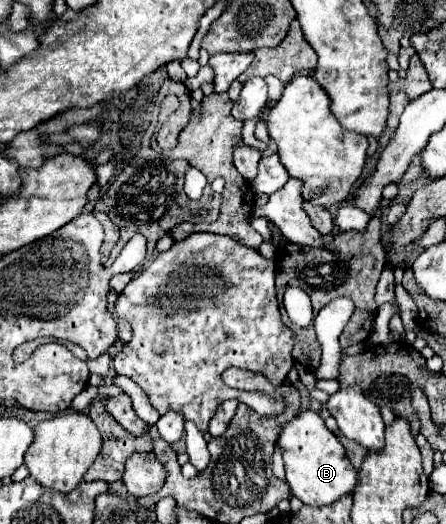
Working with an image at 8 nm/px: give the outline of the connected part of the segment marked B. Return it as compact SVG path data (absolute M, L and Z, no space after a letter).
M302 411L292 421L284 423L278 435L278 447L282 449L286 481L292 489L292 495L304 505L330 505L342 495L354 491L354 485L358 483L356 471L352 469L342 443L324 425L324 419L318 413Z

